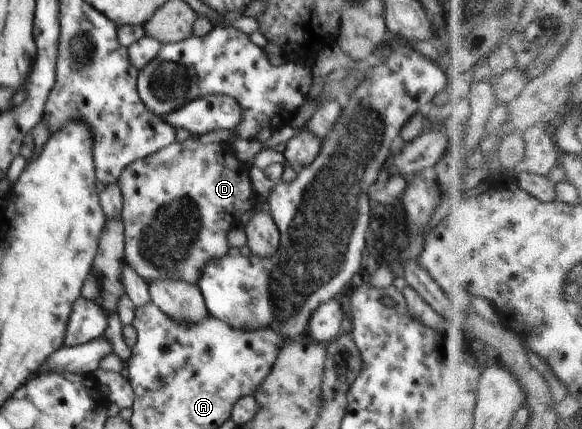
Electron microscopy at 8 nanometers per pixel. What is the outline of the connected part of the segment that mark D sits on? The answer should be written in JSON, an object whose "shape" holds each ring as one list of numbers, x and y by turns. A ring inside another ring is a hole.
{"shape":[[191,137,182,143,171,143,124,167,117,183,123,197,124,261,148,285,158,279,182,279,197,285,208,261,231,252,226,239,230,229,257,204,257,195,250,181,250,165,236,157,232,146,215,142,204,144]]}

